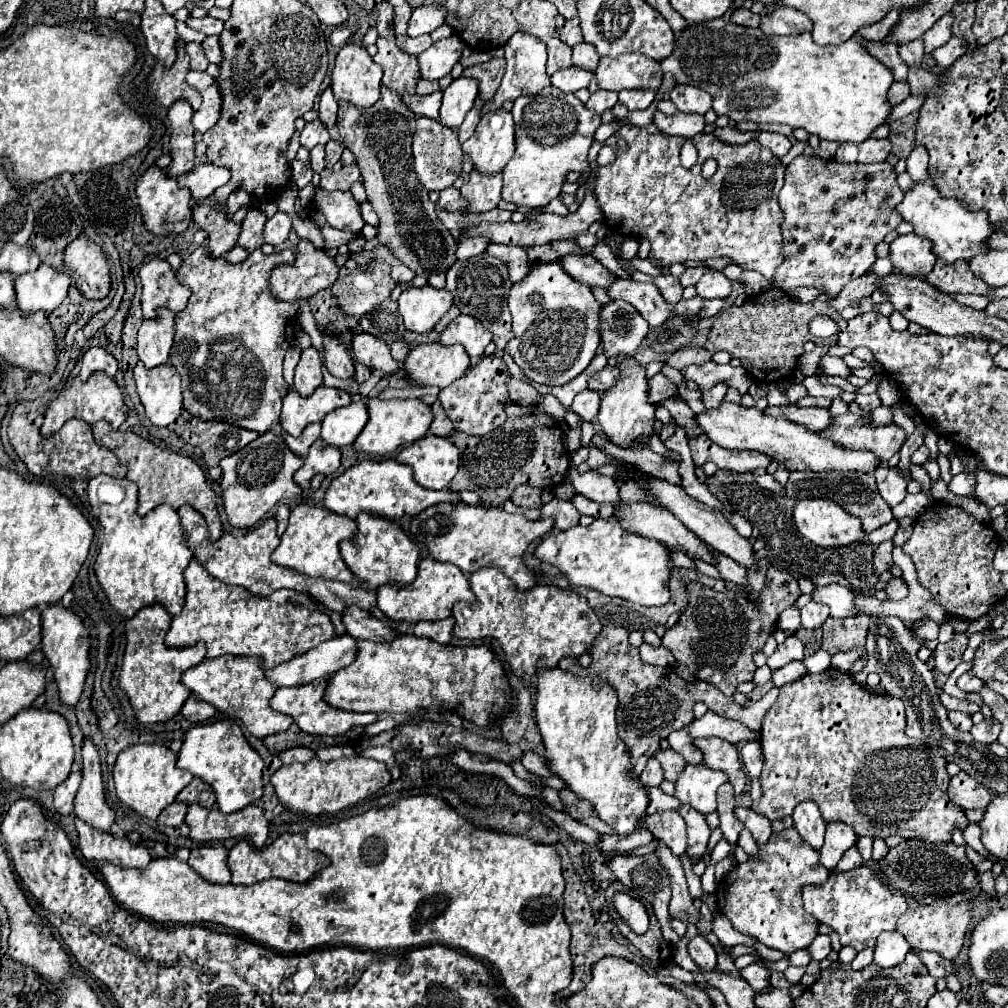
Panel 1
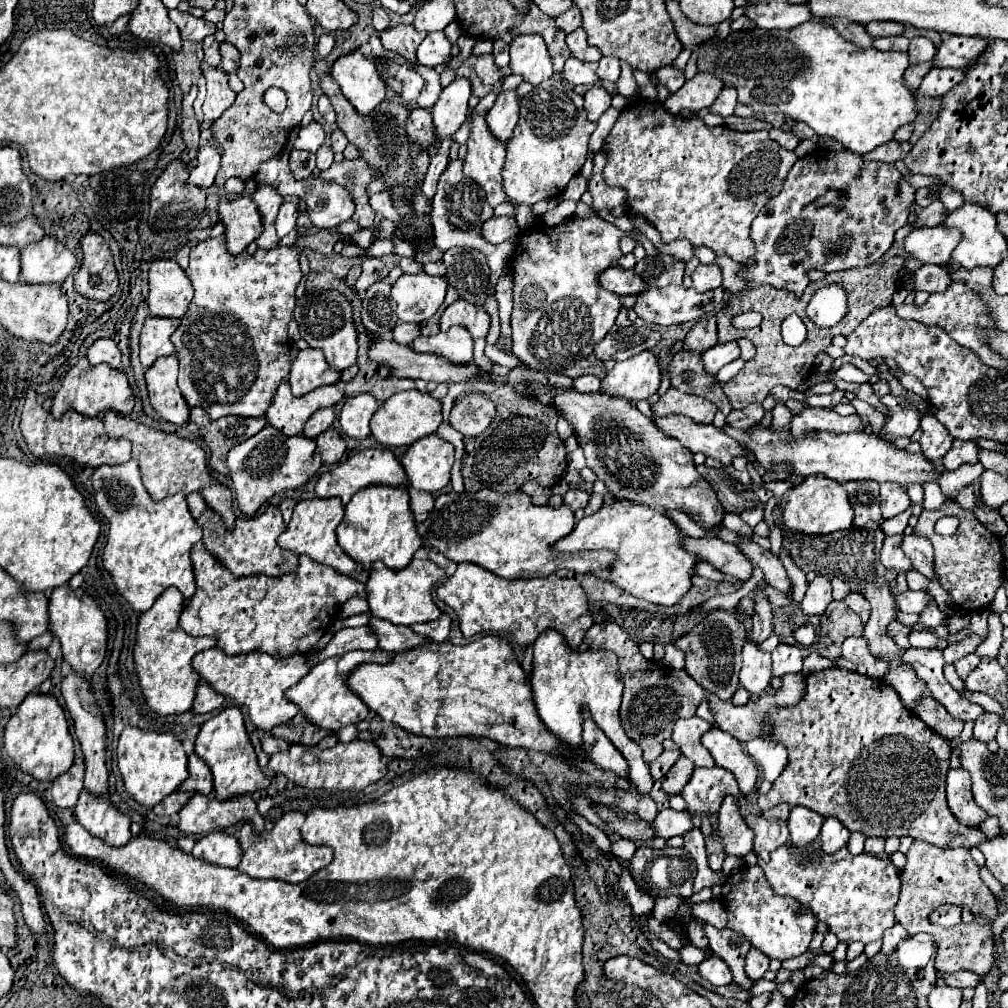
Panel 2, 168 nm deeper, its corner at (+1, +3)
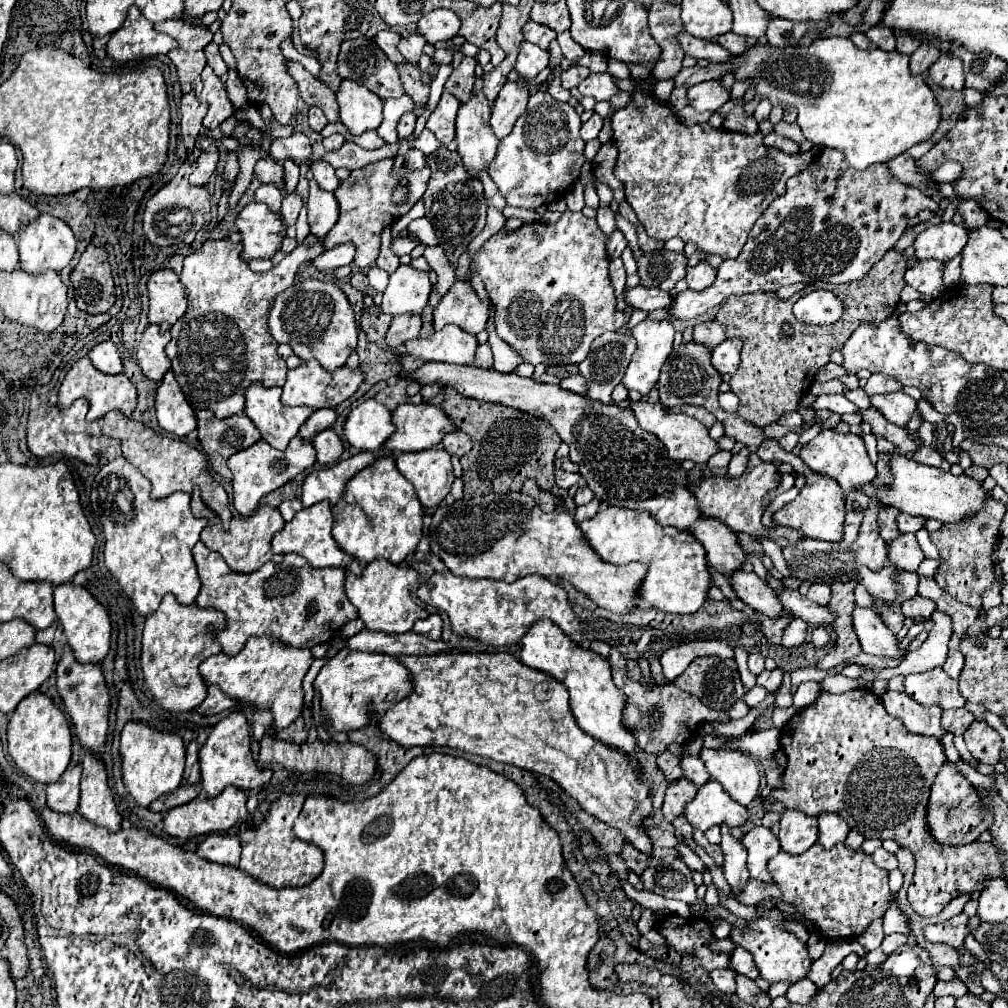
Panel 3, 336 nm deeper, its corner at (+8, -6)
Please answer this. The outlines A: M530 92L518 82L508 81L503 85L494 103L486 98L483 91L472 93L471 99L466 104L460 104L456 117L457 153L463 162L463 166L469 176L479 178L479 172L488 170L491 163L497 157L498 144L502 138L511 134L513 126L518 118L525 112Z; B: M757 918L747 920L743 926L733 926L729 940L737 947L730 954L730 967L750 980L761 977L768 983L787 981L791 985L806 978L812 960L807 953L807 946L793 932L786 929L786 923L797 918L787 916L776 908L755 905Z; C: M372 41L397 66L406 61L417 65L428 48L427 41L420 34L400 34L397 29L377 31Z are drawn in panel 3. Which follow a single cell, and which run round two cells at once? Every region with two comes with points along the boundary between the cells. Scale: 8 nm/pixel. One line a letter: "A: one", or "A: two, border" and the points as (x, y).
A: two, border (491, 104), (488, 123), (492, 132), (499, 140)
B: two, border (737, 947), (742, 947), (749, 952), (760, 975)
C: two, border (401, 34), (397, 43), (397, 49), (406, 60)

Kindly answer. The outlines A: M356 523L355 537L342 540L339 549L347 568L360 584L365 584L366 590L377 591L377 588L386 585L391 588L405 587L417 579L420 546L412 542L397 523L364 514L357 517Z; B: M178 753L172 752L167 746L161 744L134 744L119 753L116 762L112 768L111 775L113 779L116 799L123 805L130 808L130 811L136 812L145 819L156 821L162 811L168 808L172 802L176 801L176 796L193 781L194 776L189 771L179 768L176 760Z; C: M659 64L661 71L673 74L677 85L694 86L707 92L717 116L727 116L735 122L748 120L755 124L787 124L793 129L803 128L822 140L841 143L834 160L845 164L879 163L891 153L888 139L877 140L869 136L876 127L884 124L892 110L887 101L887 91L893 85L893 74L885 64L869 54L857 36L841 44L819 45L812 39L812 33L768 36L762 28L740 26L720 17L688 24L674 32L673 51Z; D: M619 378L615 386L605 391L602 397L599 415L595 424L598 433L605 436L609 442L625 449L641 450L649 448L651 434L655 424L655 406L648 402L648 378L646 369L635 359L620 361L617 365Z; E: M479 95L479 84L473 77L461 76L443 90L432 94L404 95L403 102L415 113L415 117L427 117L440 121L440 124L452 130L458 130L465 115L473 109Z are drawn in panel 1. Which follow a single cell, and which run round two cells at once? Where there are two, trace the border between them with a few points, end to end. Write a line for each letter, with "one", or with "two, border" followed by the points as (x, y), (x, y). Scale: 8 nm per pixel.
A: one
B: one
C: two, border (869, 138), (867, 137), (858, 142), (845, 141), (841, 143)
D: one
E: two, border (442, 92), (439, 101), (440, 120)

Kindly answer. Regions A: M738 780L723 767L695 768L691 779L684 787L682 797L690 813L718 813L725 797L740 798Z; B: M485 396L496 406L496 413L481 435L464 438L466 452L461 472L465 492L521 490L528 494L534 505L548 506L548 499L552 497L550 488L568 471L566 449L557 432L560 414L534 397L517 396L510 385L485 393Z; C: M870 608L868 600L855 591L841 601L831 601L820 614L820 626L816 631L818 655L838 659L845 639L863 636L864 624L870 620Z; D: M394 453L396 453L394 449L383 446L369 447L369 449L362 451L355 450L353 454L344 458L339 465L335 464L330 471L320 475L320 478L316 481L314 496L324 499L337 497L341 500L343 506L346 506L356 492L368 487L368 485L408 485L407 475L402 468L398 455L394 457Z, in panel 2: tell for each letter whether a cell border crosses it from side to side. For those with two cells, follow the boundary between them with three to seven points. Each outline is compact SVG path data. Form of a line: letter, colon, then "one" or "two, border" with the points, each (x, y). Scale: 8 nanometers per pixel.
A: one
B: two, border (549, 488), (542, 486), (535, 480), (528, 480), (520, 489)
C: two, border (843, 600), (853, 612), (863, 624)
D: one

